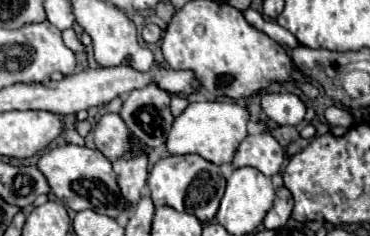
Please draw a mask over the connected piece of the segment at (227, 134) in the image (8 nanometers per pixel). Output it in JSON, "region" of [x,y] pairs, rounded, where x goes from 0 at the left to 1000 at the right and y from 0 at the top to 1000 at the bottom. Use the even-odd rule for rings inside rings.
{"region":[[[549,428],[516,436],[468,521],[468,547],[451,581],[451,631],[462,657],[511,657],[532,648],[549,674],[608,699],[624,691],[646,606],[668,581],[673,470],[624,428]]]}

